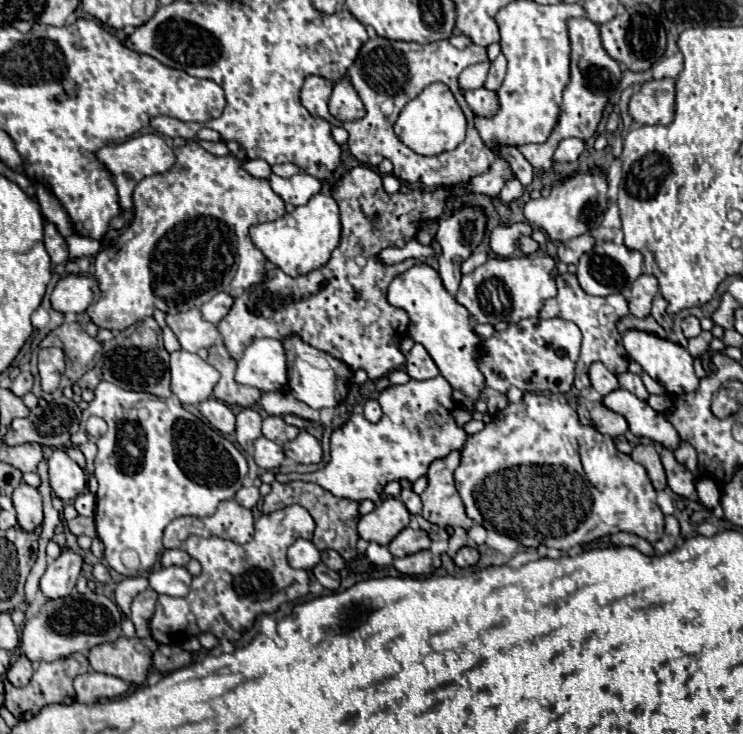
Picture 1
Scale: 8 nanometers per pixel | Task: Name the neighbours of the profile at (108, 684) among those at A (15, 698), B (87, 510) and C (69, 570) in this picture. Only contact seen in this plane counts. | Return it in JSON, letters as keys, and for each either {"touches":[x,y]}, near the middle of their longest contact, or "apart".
{"A":{"touches":[73,681]},"B":"apart","C":"apart"}

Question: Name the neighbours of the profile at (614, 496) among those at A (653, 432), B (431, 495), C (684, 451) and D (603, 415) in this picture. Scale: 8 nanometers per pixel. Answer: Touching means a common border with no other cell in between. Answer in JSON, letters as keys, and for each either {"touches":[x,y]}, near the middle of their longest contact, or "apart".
{"A":"apart","B":{"touches":[458,492]},"C":"apart","D":{"touches":[590,425]}}

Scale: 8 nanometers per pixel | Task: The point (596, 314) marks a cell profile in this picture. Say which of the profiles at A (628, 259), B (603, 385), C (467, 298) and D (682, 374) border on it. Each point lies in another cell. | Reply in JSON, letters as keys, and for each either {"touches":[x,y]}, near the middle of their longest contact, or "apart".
{"A":{"touches":[591,293]},"B":{"touches":[605,368]},"C":{"touches":[552,296]},"D":{"touches":[624,348]}}

